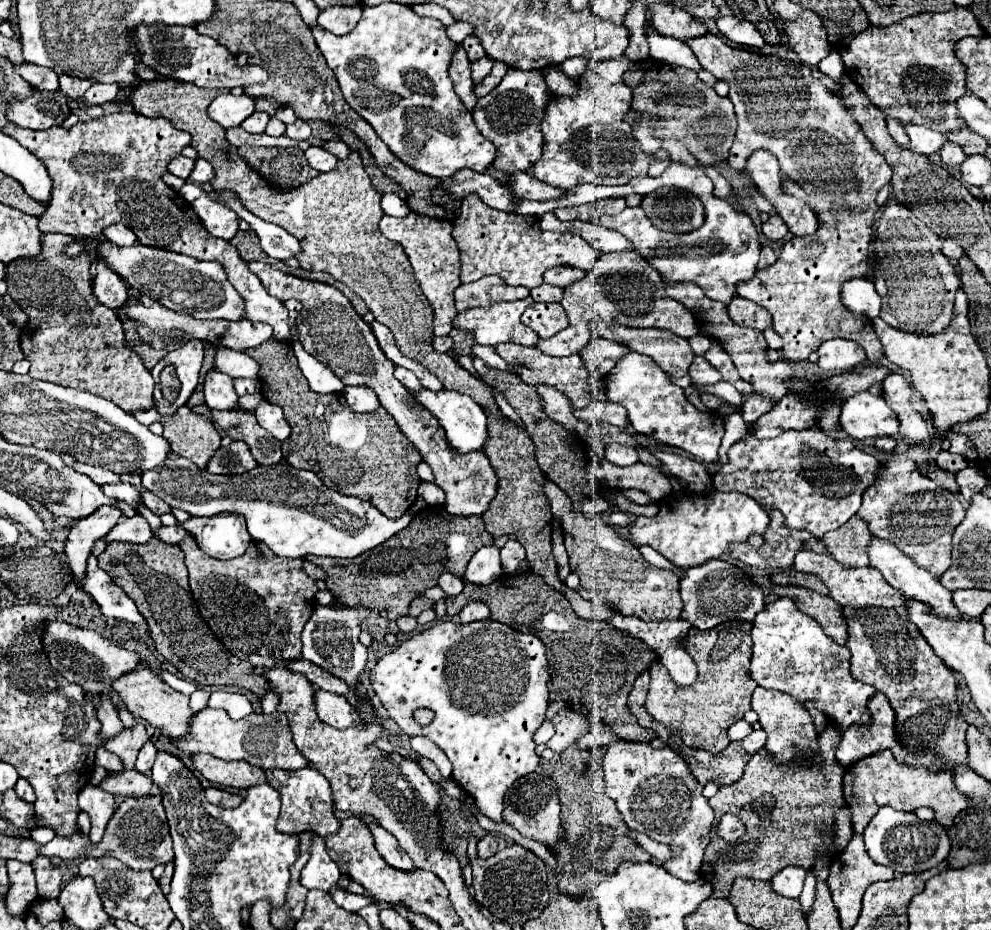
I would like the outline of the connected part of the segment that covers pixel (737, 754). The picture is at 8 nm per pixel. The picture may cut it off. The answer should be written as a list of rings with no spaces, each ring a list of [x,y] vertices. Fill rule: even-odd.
[[[731,742],[727,750],[719,754],[703,752],[685,744],[669,744],[675,752],[683,756],[683,760],[689,764],[689,770],[699,780],[699,784],[717,782],[719,786],[733,784],[743,776],[743,768],[747,766],[747,760],[751,760],[751,754],[741,746],[741,742]]]

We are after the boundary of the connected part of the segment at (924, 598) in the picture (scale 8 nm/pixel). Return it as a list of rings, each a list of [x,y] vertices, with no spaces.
[[[871,536],[871,544],[867,544],[867,556],[869,556],[871,566],[877,568],[893,588],[897,588],[899,592],[903,592],[903,596],[929,604],[929,606],[933,608],[933,612],[939,614],[939,616],[945,616],[945,618],[961,618],[959,610],[955,608],[955,604],[953,604],[953,600],[951,600],[951,592],[945,590],[945,588],[939,584],[939,580],[933,578],[927,570],[923,570],[923,568],[919,568],[917,564],[913,564],[911,558],[905,556],[905,554],[903,554],[895,544],[891,544],[889,540]]]

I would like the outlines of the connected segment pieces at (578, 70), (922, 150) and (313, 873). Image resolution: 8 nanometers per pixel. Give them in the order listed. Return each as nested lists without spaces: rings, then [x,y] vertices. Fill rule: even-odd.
[[[573,57],[556,65],[556,67],[564,74],[566,73],[566,75],[569,75],[572,81],[577,82],[585,72],[587,63],[588,59],[584,57]]]
[[[907,124],[905,126],[905,132],[911,138],[909,150],[911,152],[917,152],[917,154],[925,154],[925,156],[931,156],[931,154],[939,152],[943,148],[943,144],[947,142],[945,134],[939,134],[939,132],[931,130],[931,128],[925,128],[925,126]]]
[[[315,836],[315,842],[311,846],[311,860],[301,870],[301,884],[309,890],[317,888],[317,890],[329,892],[331,888],[337,886],[339,878],[341,878],[341,872],[337,864],[329,858],[325,850],[325,842],[319,836]]]

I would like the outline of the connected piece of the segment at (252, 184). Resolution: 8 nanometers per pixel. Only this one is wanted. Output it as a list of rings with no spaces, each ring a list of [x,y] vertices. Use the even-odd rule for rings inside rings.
[[[153,80],[141,82],[129,100],[135,112],[149,118],[163,116],[175,128],[189,132],[193,138],[191,146],[215,168],[215,178],[211,180],[213,190],[237,192],[249,212],[299,238],[301,252],[297,254],[297,260],[301,262],[301,268],[327,272],[361,296],[373,316],[393,332],[395,344],[403,356],[425,366],[447,390],[471,396],[487,414],[501,418],[495,394],[479,374],[457,364],[451,354],[441,354],[433,348],[433,308],[423,296],[401,244],[387,240],[377,228],[377,222],[383,216],[381,194],[373,190],[359,154],[351,152],[349,158],[339,160],[331,172],[319,174],[311,182],[279,194],[271,190],[257,172],[243,164],[243,160],[239,160],[237,148],[225,140],[225,128],[207,116],[207,106],[221,92],[223,90],[199,88],[177,80]]]

